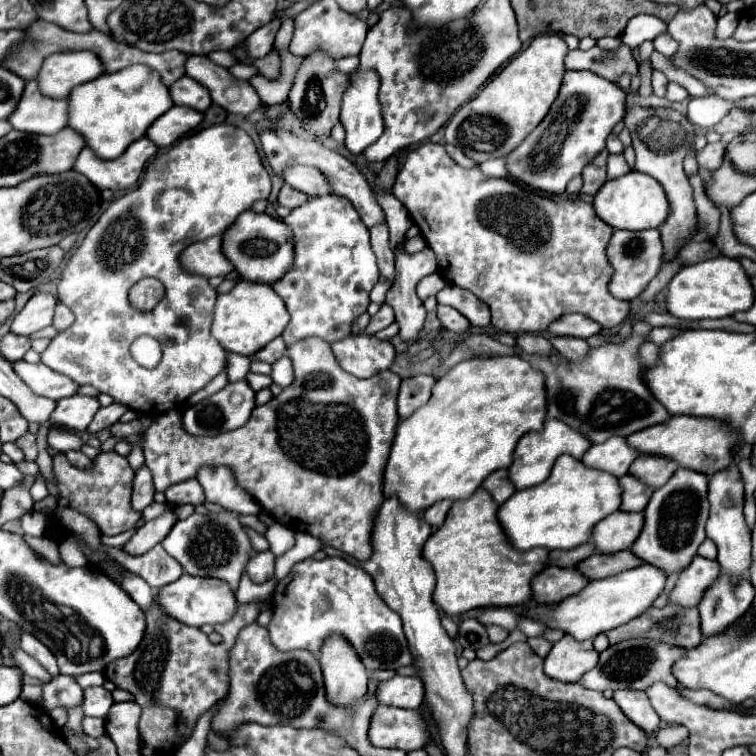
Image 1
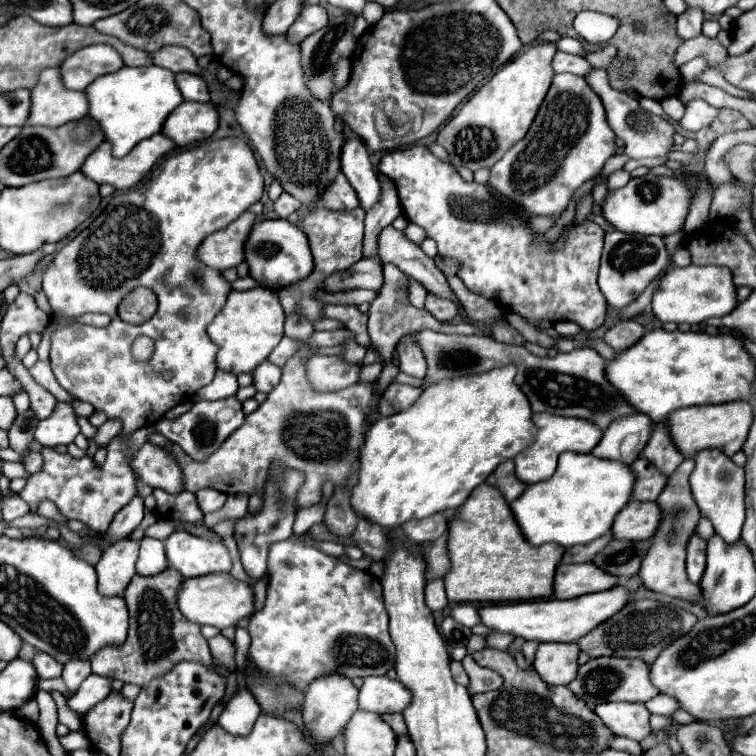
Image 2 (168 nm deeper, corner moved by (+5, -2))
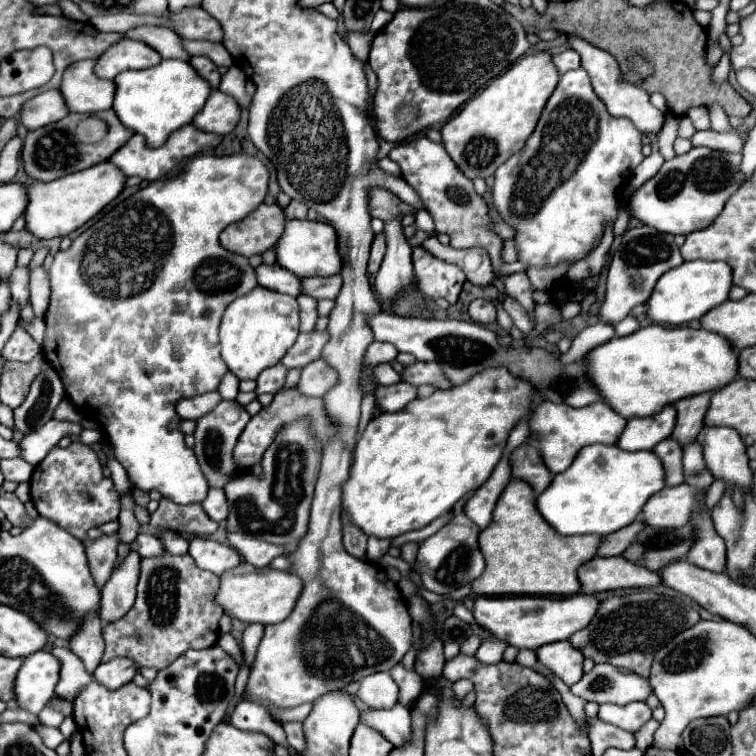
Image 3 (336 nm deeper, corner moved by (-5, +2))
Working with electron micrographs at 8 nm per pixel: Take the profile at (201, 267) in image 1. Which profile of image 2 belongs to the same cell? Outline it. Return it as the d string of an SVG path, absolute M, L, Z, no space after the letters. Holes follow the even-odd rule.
M244 212L238 220L230 226L210 234L198 248L198 258L216 270L234 268L244 260L244 246L252 226L256 224L258 216L252 212Z

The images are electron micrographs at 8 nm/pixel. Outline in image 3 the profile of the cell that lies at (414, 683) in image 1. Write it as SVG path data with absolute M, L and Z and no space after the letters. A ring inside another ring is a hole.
M376 672L360 682L358 698L370 708L394 708L398 704L400 688L388 672Z

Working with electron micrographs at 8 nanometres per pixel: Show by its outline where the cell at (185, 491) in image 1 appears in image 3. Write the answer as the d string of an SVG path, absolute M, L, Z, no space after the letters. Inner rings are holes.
M168 498L160 500L160 506L154 514L150 514L150 524L142 526L144 532L156 534L156 530L172 530L172 532L186 532L190 536L208 536L214 534L218 524L208 518L202 504L174 504Z

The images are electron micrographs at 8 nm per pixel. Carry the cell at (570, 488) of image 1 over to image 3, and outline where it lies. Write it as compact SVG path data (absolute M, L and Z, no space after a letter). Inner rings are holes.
M584 446L568 470L556 474L550 486L536 496L542 518L562 536L608 536L636 520L646 500L664 488L664 468L650 452L626 452L618 446Z

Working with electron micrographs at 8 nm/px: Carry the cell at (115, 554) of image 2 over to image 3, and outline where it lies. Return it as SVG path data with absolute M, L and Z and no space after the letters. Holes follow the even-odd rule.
M130 550L130 554L124 560L120 560L120 564L114 568L112 576L104 584L100 612L100 618L104 622L120 620L132 608L140 576L140 560L140 554Z

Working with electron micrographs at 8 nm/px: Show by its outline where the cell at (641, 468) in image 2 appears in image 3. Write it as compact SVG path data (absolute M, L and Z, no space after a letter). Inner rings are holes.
M662 440L654 446L652 450L662 466L664 466L664 472L666 472L666 486L678 486L684 482L684 476L682 476L682 448L678 444L672 444L672 440Z

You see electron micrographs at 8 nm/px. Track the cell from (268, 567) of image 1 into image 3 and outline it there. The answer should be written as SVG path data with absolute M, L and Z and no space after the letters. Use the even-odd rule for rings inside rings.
M298 420L284 426L272 446L264 452L262 478L244 474L224 486L230 504L228 544L254 568L266 568L276 556L292 552L306 532L320 458L322 452L318 452L318 444L308 422Z

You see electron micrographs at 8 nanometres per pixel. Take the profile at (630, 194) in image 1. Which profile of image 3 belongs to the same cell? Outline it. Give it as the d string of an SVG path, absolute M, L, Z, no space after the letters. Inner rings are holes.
M702 146L692 148L688 154L664 162L658 174L630 196L630 214L642 224L668 234L690 234L706 228L720 214L728 196L742 186L740 160L740 154L712 152Z

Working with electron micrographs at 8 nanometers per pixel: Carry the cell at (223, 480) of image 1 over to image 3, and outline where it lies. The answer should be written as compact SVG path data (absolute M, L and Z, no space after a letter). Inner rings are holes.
M210 488L210 490L208 490L208 496L206 496L204 502L202 502L202 506L204 506L206 514L208 514L212 520L216 520L216 522L226 520L228 514L230 514L230 506L228 506L228 502L226 502L226 494L224 494L222 488Z

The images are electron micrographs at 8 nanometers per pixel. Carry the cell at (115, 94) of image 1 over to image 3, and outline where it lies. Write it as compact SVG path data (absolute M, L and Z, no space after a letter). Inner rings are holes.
M162 60L152 68L126 70L114 78L114 84L114 112L128 130L142 134L146 138L146 146L150 148L158 148L164 144L170 132L190 124L192 116L204 106L210 94L208 84L204 84L204 80L196 76L196 70L190 66L190 62L184 60Z

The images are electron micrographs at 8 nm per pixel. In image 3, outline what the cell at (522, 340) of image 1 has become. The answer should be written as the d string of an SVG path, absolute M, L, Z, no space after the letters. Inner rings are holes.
M488 298L472 300L468 312L470 312L470 318L474 322L480 322L480 324L496 322L496 304L492 300L488 300Z

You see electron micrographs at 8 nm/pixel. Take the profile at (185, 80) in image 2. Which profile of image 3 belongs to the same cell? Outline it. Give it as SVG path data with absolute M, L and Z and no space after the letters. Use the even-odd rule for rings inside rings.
M192 56L190 64L192 64L192 68L210 84L212 90L218 88L218 84L220 84L220 74L218 74L218 70L216 70L216 64L212 64L212 60L208 60L206 56Z

